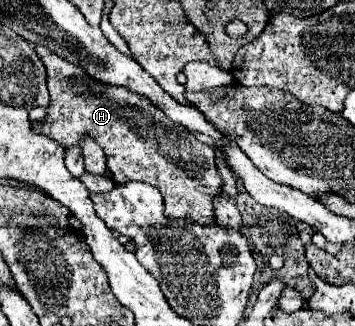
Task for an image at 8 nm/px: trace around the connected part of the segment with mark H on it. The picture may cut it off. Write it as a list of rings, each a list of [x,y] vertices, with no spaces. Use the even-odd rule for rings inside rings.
[[[36,45],[36,53],[46,67],[50,91],[50,107],[46,109],[44,121],[32,123],[32,129],[36,133],[54,139],[64,149],[80,145],[84,137],[92,137],[106,153],[108,171],[114,185],[126,185],[128,181],[142,181],[154,185],[164,197],[164,215],[168,219],[196,221],[196,225],[212,225],[212,221],[216,221],[216,215],[212,213],[212,193],[220,193],[222,179],[214,163],[214,151],[208,149],[208,145],[196,141],[196,137],[192,137],[192,133],[188,133],[184,125],[172,123],[162,113],[162,109],[156,109],[156,105],[152,105],[152,101],[148,101],[146,97],[140,97],[130,89],[122,89],[116,85],[100,85],[98,81],[92,81],[92,77],[88,77],[84,69],[56,57],[56,53],[44,49],[42,45]]]

